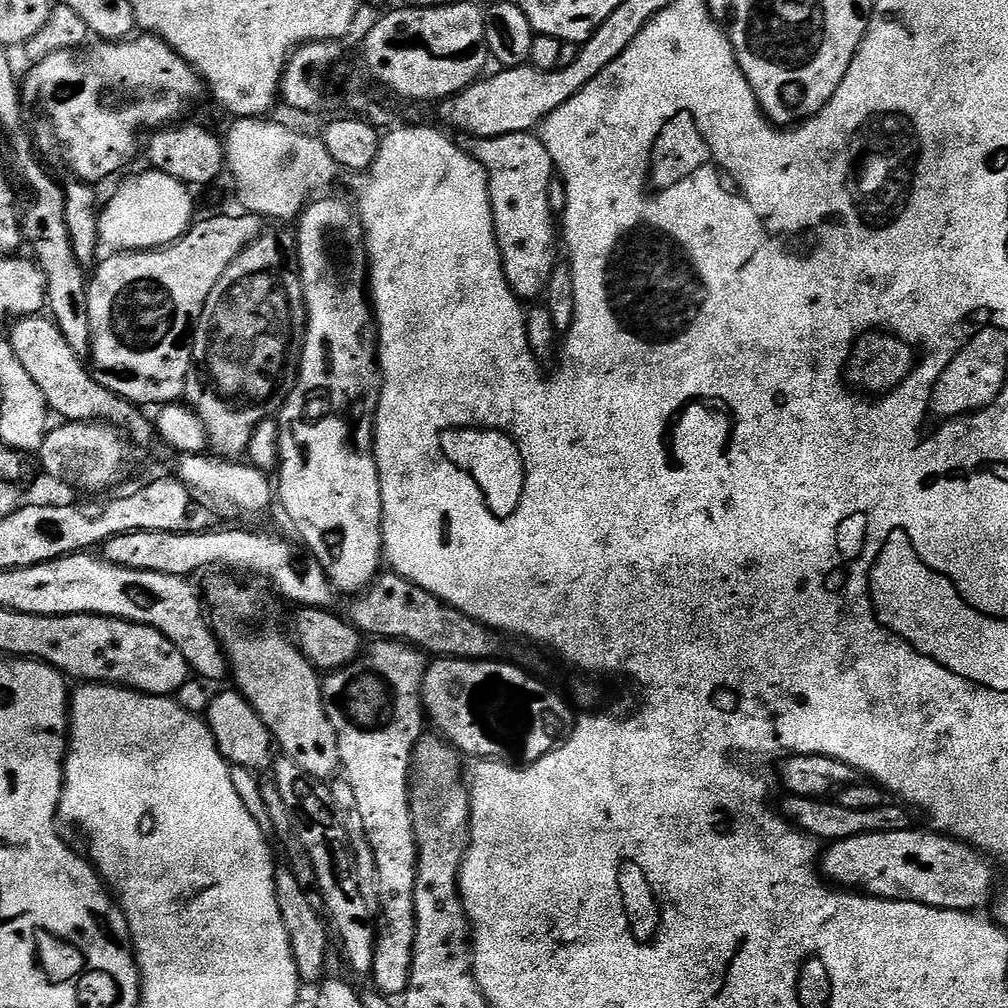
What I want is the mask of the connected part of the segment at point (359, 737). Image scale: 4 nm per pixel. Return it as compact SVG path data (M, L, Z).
M380 638L367 649L366 654L357 656L353 664L337 668L322 680L324 693L324 713L334 726L340 743L340 762L343 775L354 786L358 797L359 813L363 819L365 836L373 848L376 862L376 884L374 892L380 895L378 912L382 923L376 937L376 953L372 976L375 987L388 998L399 997L408 991L414 942L416 941L416 911L414 910L414 886L418 878L420 855L416 849L416 835L412 825L412 805L410 803L410 773L414 768L414 753L417 742L425 731L426 713L422 693L426 656L421 649L407 643Z

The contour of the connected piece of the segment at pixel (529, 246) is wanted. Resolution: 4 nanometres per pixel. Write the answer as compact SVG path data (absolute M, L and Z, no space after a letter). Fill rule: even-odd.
M515 132L505 136L486 136L471 141L472 157L483 166L488 175L488 189L492 199L492 217L496 227L496 241L500 247L500 257L504 263L504 273L512 291L521 301L532 302L535 296L543 297L548 291L550 274L556 268L556 240L558 244L558 224L547 198L554 167L550 154L539 135L532 132Z

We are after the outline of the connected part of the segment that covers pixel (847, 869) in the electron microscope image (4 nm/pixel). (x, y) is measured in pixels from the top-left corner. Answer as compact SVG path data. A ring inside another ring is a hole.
M913 826L897 832L867 832L854 838L831 841L822 852L823 875L841 889L855 890L865 896L879 896L882 900L913 900L931 908L959 912L983 909L980 907L988 899L993 899L992 883L996 880L993 861L979 848L973 848L954 836L935 830L919 832L918 829Z

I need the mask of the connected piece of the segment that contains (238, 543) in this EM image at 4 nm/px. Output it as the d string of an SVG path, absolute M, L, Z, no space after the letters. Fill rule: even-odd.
M224 528L221 532L127 532L104 541L102 555L118 566L154 570L185 578L191 577L191 572L200 572L203 568L231 570L267 582L281 597L284 595L286 599L293 600L293 605L328 608L334 597L332 581L315 556L297 548L280 536L247 532L244 528Z

